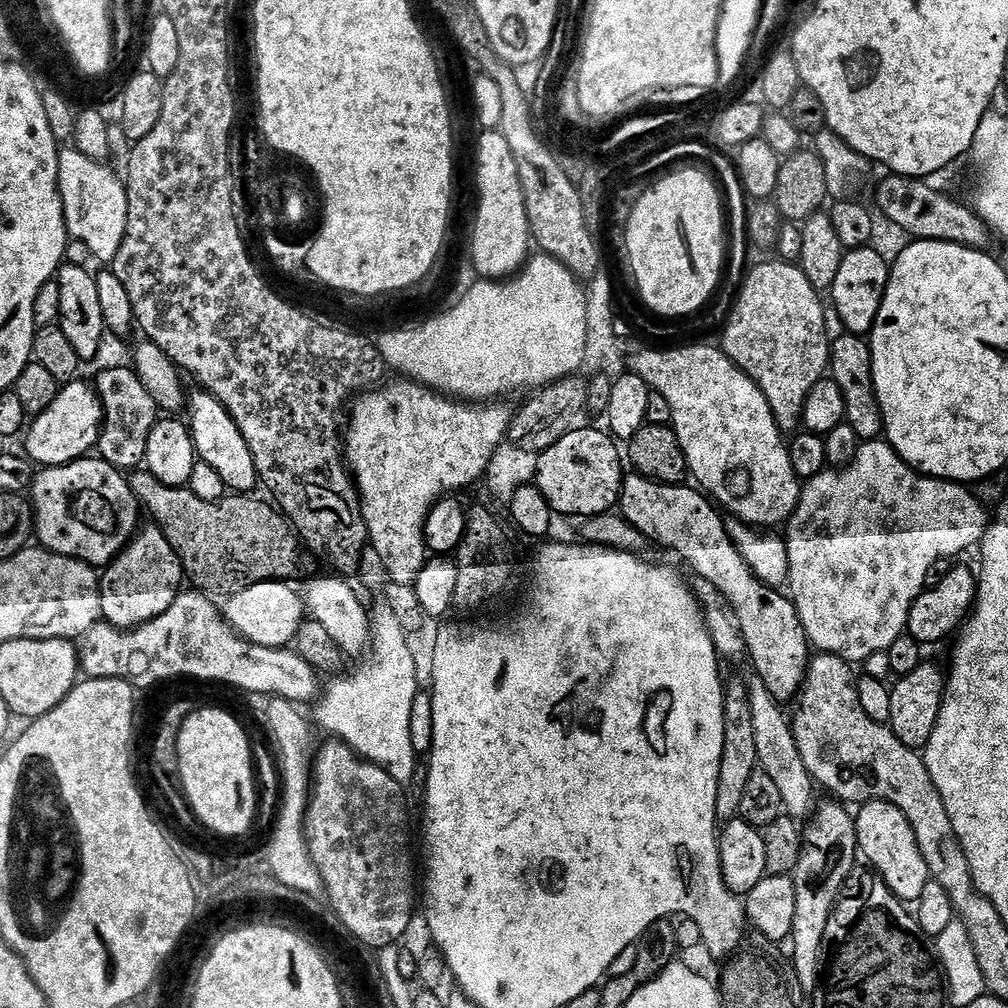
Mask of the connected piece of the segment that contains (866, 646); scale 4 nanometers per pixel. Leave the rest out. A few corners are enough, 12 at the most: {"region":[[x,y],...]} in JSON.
{"region":[[884,438],[801,487],[786,588],[817,653],[905,635],[990,512]]}

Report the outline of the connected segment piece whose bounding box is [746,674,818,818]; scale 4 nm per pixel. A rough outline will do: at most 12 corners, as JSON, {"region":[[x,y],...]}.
{"region":[[752,674],[746,683],[759,771],[787,815],[811,817],[818,788],[789,713]]}

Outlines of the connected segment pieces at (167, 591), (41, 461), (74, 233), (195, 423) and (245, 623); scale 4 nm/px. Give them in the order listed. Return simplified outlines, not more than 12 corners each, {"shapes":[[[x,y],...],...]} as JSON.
{"shapes":[[[141,527],[100,576],[100,614],[137,628],[186,577],[166,534]],[[91,383],[63,385],[27,425],[26,456],[44,468],[100,442],[104,403]],[[75,146],[60,154],[60,197],[73,241],[111,262],[128,189]],[[217,396],[186,404],[197,457],[228,490],[258,488],[254,454]],[[268,580],[227,597],[222,611],[239,636],[289,647],[306,601]]]}

